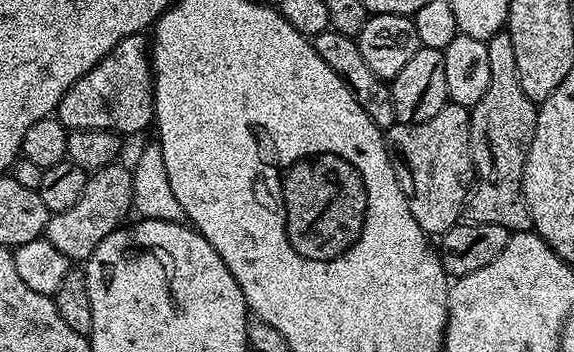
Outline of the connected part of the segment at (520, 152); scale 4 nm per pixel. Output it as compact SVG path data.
M508 32L491 37L488 50L490 87L470 109L470 147L478 180L468 199L466 217L469 221L506 227L512 233L527 233L532 229L532 216L524 201L524 168L528 145L534 139L538 105L522 91L518 63L514 63L514 43L510 43Z

